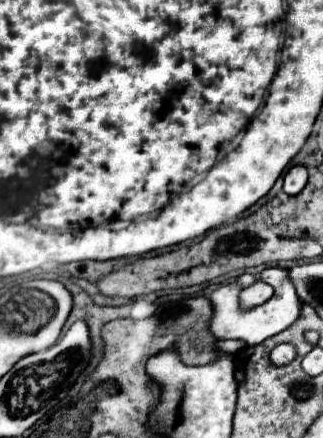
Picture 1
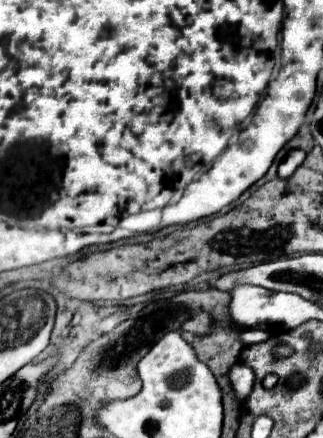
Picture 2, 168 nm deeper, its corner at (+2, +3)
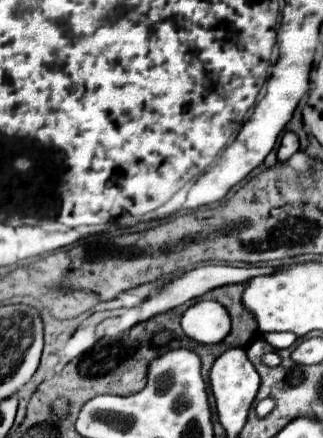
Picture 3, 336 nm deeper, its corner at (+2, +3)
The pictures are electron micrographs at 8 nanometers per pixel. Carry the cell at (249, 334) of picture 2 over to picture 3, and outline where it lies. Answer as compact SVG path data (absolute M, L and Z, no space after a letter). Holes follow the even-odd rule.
M266 333L266 335L262 335L272 347L276 347L276 349L286 349L286 347L290 347L298 337L294 335L294 333Z

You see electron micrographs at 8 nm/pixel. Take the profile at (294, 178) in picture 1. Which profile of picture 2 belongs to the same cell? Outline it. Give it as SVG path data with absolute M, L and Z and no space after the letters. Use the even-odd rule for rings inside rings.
M296 149L296 151L290 151L288 155L286 155L286 159L280 163L280 167L278 167L278 177L280 179L290 179L292 175L294 175L294 171L304 163L304 159L306 159L306 153L304 151L300 151L300 149Z

